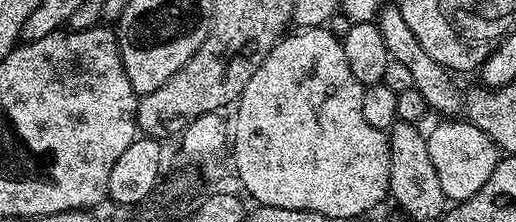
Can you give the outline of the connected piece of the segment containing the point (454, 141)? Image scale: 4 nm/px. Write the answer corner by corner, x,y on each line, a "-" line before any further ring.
444,119
440,122
429,130
427,147
445,198
459,203
470,199
490,179
499,161
500,151
484,131
466,119

